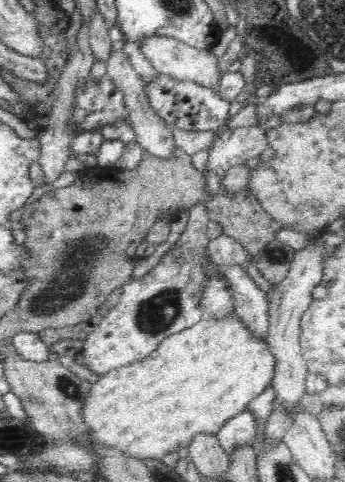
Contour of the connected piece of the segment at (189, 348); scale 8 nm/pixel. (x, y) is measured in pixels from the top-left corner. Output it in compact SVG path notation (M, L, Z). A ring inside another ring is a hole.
M234 311L226 313L223 317L211 315L211 317L204 317L199 321L192 328L186 328L182 332L170 334L168 338L164 338L148 356L140 360L135 360L132 364L113 368L99 376L98 380L93 384L92 390L90 390L90 396L88 396L88 402L86 402L84 410L82 410L82 413L84 413L84 421L90 427L92 441L102 443L102 445L106 446L114 446L116 449L122 449L124 453L132 455L132 457L162 459L166 454L176 452L178 448L186 447L190 439L194 438L194 435L198 431L217 434L226 422L228 422L228 419L242 414L251 400L260 396L268 386L271 386L274 380L276 358L274 353L270 351L267 338L257 338L255 332L253 332L253 328L247 326L244 319L240 319Z

